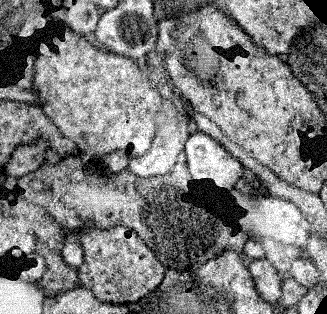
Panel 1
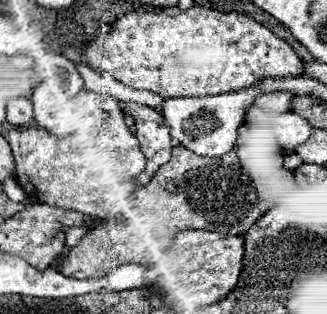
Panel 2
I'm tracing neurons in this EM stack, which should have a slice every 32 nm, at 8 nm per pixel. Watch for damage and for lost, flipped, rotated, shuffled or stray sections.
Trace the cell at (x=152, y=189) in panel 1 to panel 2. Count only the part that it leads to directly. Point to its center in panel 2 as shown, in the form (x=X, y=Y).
(x=216, y=194)

